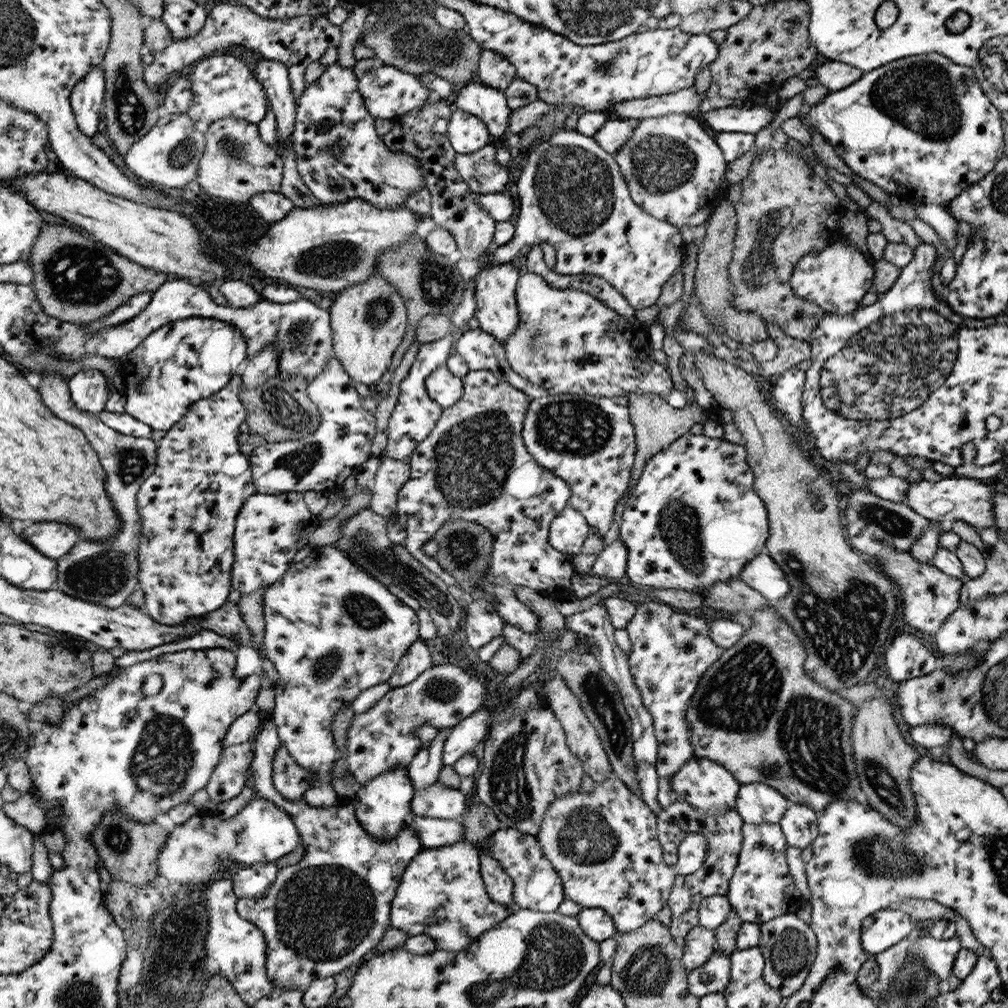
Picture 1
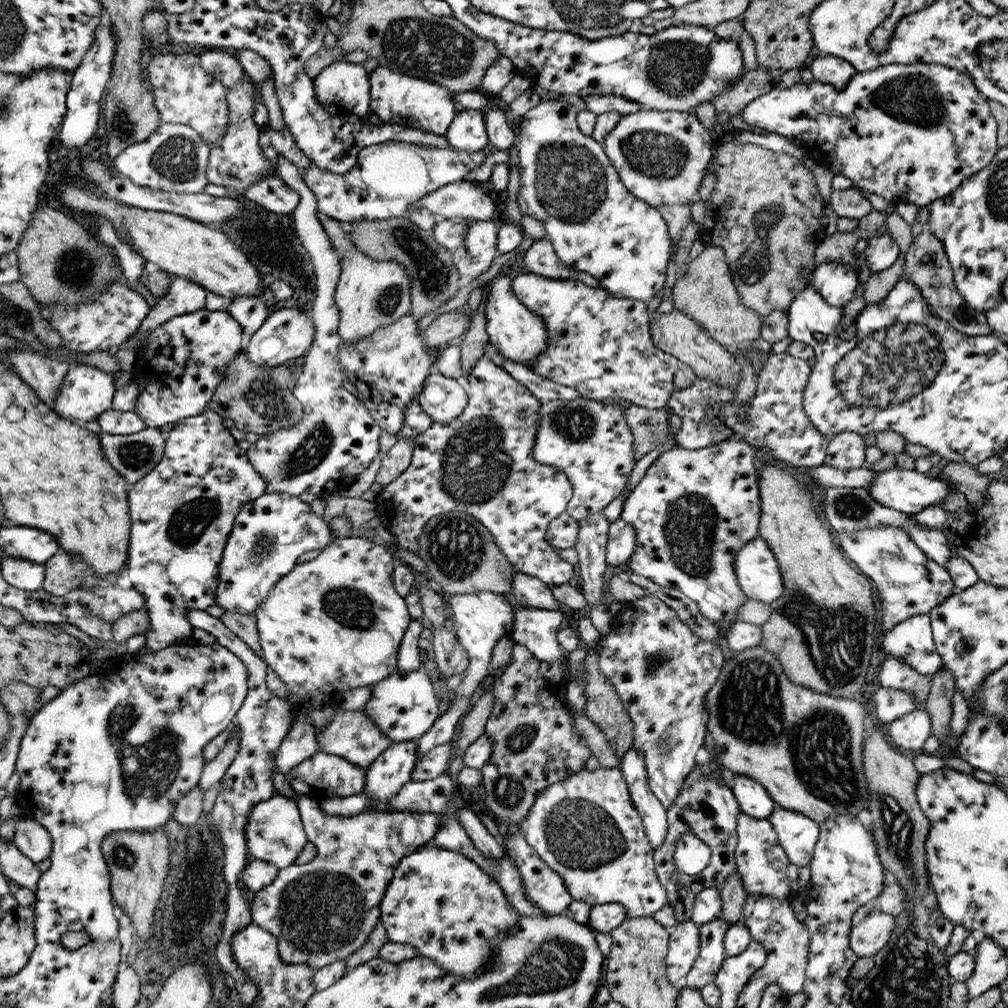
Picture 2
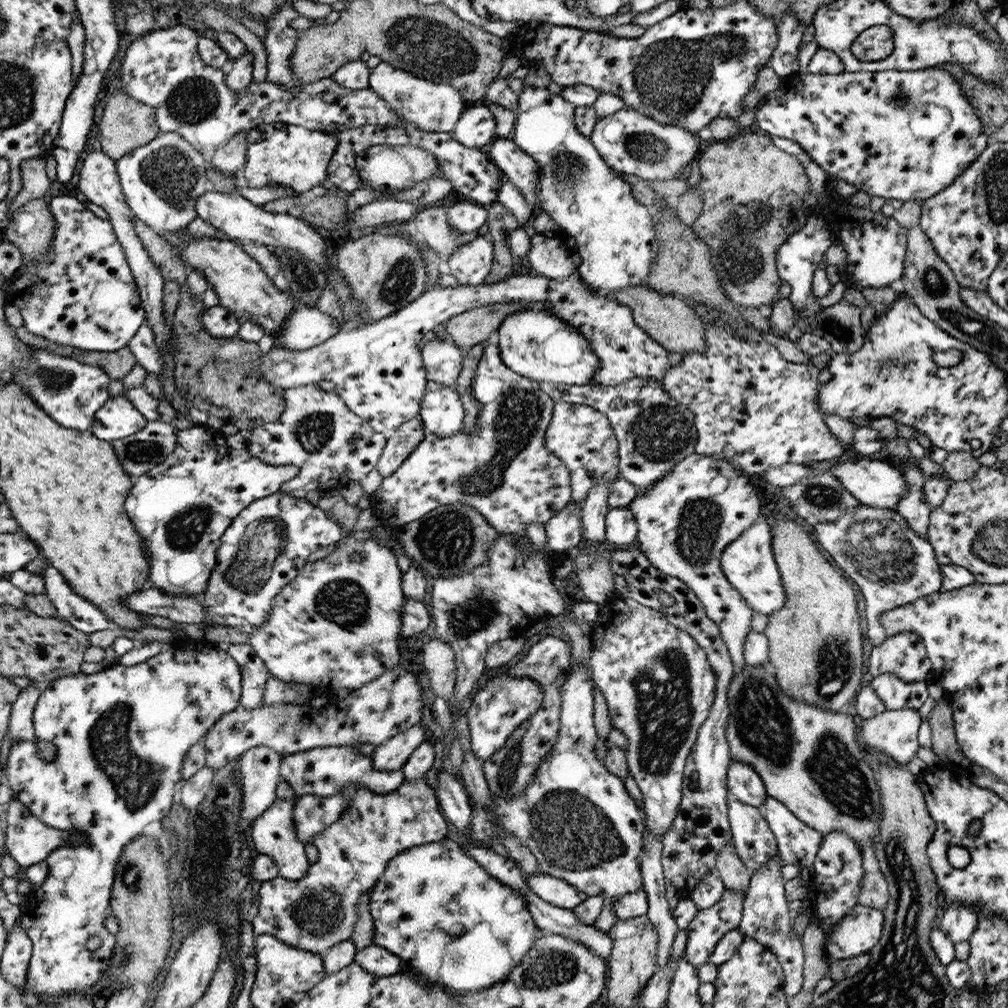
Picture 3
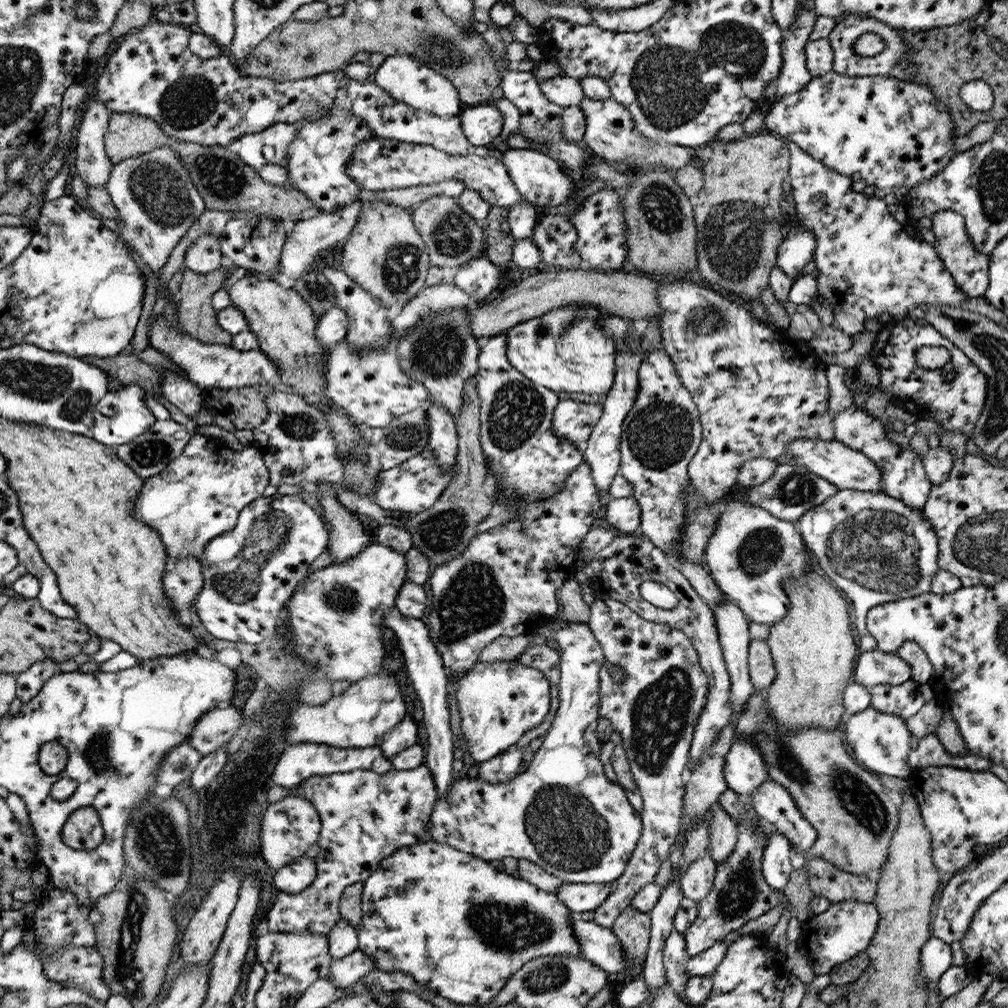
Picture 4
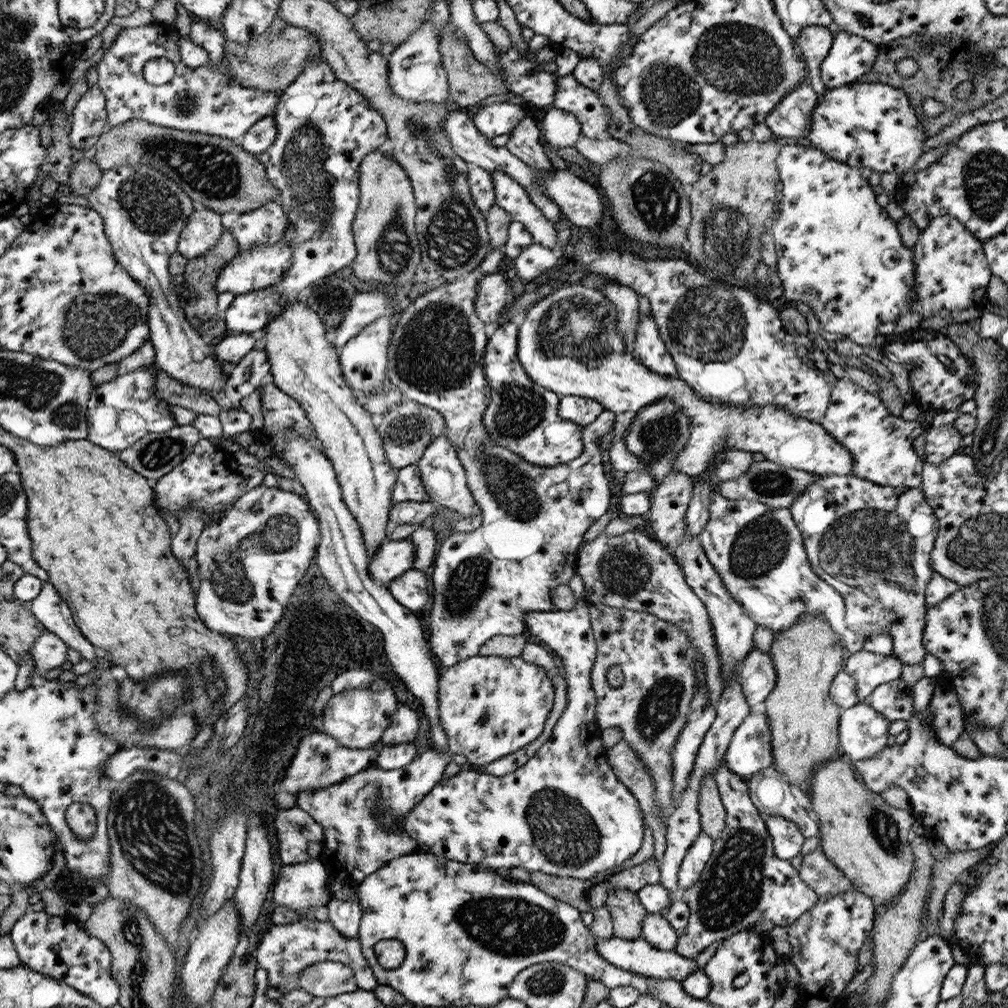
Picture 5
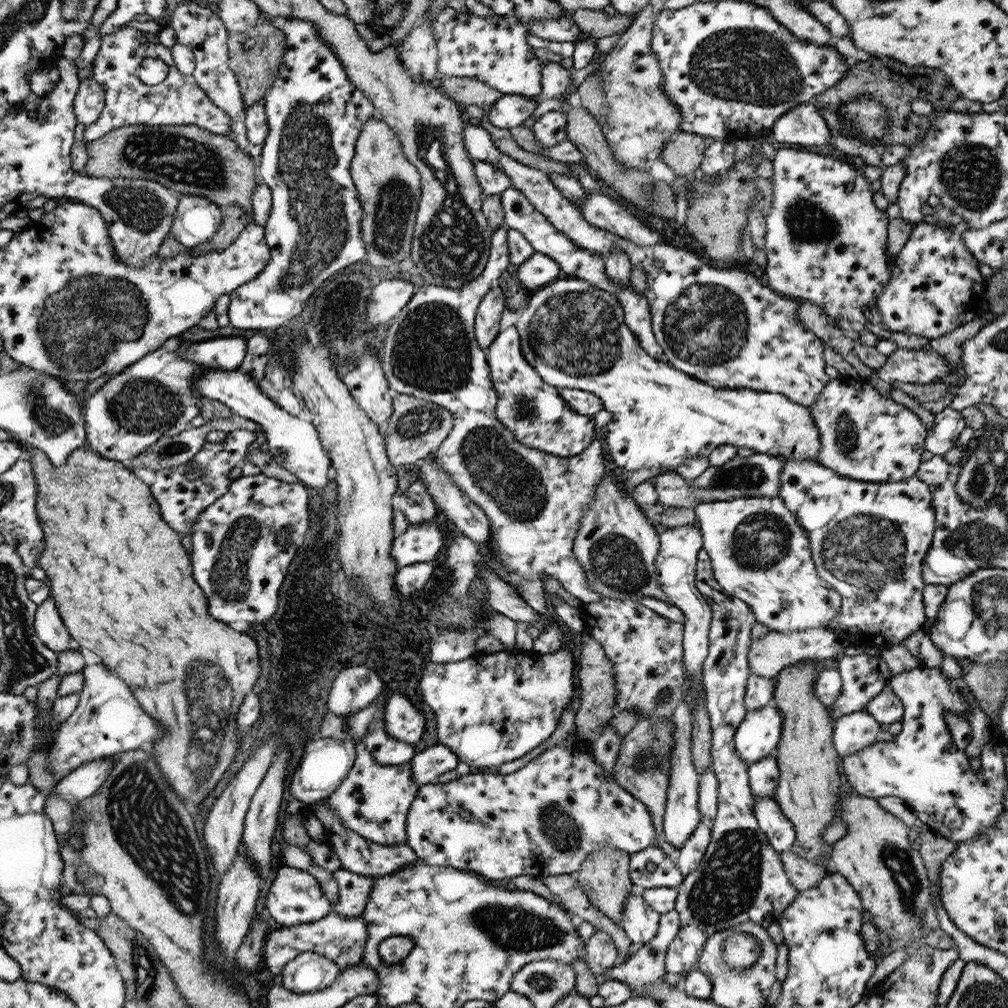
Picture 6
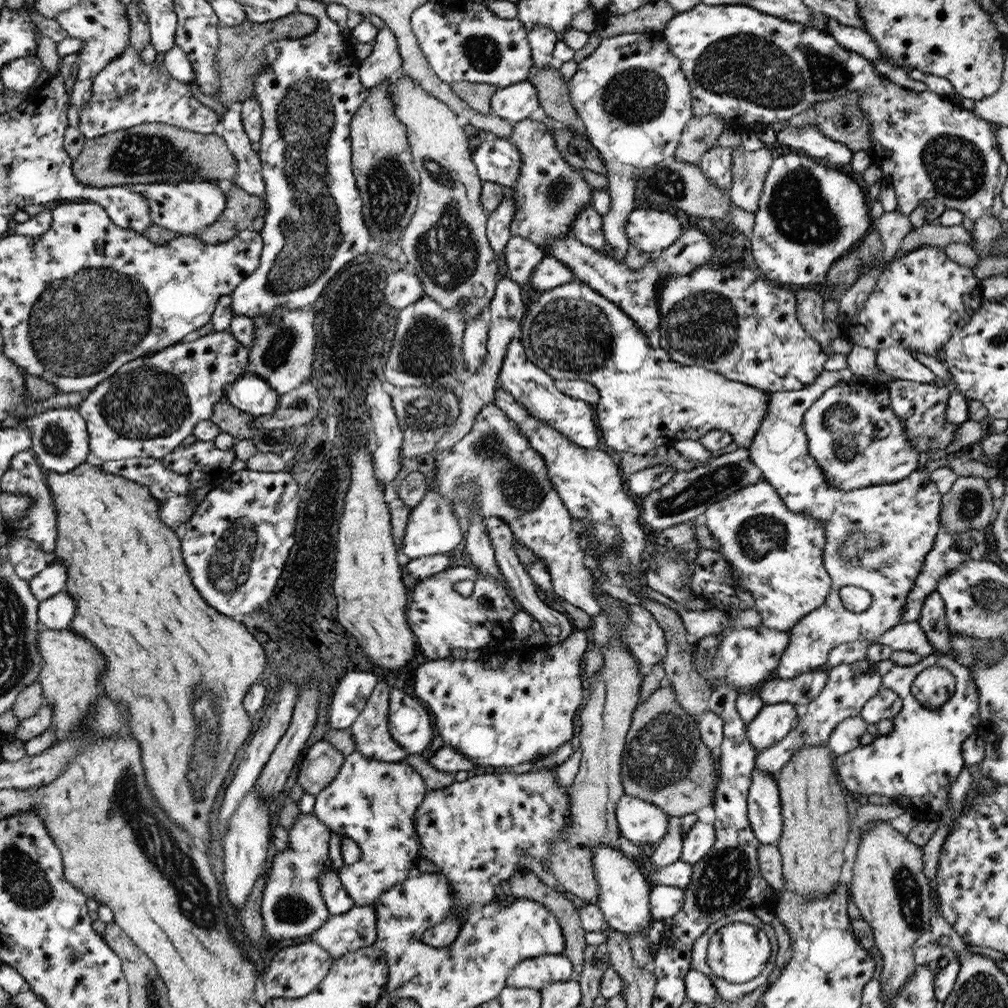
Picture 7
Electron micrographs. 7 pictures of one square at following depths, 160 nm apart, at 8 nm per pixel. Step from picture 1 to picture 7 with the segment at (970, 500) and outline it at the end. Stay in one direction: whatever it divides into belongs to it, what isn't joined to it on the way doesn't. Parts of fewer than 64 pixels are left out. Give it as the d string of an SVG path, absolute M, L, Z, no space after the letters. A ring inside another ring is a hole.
M573 280L570 284L562 284L558 288L552 288L542 291L538 296L536 302L532 302L530 309L525 314L521 324L521 337L519 338L524 345L524 353L526 359L531 364L537 365L538 368L544 370L546 374L550 375L555 382L560 380L585 380L591 382L598 391L599 401L596 404L596 412L598 412L598 425L600 426L601 441L606 444L608 449L614 455L627 452L628 454L646 454L653 448L658 448L660 443L668 447L674 446L678 441L692 440L700 441L709 431L723 431L732 436L733 442L736 443L740 449L748 449L752 444L752 439L756 436L756 431L760 429L762 420L765 419L769 411L769 400L771 396L763 390L748 386L744 383L739 383L734 380L728 380L722 375L712 372L712 370L698 367L696 365L680 365L676 363L665 349L652 348L648 342L647 337L642 333L642 330L632 321L627 315L615 304L606 300L604 296L594 292L590 286L586 286L577 280Z

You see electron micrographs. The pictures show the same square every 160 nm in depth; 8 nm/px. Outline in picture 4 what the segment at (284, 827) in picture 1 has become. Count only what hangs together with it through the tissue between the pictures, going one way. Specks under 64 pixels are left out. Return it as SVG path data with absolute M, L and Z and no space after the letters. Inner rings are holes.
M300 857L276 870L274 884L279 891L298 894L316 880L314 859Z

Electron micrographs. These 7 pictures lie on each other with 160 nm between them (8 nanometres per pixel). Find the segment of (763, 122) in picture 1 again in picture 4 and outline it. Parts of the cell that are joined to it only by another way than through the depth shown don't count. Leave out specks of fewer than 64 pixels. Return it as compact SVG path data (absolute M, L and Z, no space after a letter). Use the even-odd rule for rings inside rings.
M833 70L812 77L802 92L786 95L773 106L766 107L764 131L792 141L822 161L826 168L849 176L853 181L863 180L864 184L888 193L894 186L912 188L942 170L957 154L953 148L959 137L950 109L934 98L930 85L886 75L846 76Z

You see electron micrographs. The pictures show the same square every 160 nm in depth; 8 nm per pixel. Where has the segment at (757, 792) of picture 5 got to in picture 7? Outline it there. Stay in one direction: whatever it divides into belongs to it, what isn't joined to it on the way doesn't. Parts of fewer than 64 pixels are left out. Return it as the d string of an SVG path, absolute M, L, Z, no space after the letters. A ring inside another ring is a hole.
M867 659L839 664L832 667L828 674L826 686L810 704L802 707L794 728L776 744L758 752L759 755L755 758L756 769L764 770L776 777L779 770L786 766L797 750L804 745L826 743L833 728L845 718L858 715L866 702L883 686L881 676L876 672L875 664Z

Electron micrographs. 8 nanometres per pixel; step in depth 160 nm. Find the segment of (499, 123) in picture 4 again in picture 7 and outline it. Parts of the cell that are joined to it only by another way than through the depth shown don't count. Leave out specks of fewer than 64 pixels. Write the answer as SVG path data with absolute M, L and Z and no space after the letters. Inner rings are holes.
M530 80L497 89L492 98L492 110L512 124L528 119L538 107L537 90Z

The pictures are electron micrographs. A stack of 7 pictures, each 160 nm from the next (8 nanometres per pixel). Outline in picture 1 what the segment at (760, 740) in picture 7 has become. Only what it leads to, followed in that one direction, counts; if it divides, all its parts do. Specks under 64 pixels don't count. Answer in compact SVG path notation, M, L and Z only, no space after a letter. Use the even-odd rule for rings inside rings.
M753 783L740 786L735 808L748 824L780 822L790 806L788 800L768 784Z

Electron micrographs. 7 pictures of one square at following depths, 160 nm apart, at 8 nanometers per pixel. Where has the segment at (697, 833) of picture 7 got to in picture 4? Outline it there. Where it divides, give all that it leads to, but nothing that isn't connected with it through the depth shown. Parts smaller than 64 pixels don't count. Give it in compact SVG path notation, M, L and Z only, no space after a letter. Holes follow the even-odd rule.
M706 852L693 860L686 869L686 872L679 874L680 886L685 898L689 900L702 901L708 896L708 892L714 886L717 864Z

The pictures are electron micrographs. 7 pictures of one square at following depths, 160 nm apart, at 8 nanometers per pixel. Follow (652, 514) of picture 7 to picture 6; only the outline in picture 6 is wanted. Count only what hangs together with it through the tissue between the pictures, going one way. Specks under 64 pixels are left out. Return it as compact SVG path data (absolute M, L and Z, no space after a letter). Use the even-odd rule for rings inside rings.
M754 453L748 457L736 455L722 466L709 467L694 480L686 480L677 472L666 472L649 478L657 492L656 502L664 508L693 508L698 503L711 503L715 500L734 500L738 497L779 496L780 477L783 469L781 459L764 453Z

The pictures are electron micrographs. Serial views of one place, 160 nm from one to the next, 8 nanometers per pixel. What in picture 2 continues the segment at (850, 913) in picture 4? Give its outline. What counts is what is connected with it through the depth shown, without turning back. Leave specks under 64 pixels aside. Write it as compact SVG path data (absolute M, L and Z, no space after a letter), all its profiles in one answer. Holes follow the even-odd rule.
M875 903L858 908L852 917L849 938L851 950L859 957L874 957L882 948L888 946L887 942L894 927L894 916L878 910Z

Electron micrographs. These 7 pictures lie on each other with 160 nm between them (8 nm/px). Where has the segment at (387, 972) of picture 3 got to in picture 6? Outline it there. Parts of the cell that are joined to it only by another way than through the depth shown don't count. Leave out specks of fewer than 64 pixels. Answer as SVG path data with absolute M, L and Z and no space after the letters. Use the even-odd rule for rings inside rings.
M306 951L285 967L278 984L295 993L321 991L337 982L341 969L337 961Z

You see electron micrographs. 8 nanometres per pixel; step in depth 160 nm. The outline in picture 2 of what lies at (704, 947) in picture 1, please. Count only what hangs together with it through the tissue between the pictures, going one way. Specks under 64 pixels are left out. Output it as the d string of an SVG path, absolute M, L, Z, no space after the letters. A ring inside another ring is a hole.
M680 922L670 930L666 964L673 985L682 984L690 972L699 955L700 941L699 925L695 922Z

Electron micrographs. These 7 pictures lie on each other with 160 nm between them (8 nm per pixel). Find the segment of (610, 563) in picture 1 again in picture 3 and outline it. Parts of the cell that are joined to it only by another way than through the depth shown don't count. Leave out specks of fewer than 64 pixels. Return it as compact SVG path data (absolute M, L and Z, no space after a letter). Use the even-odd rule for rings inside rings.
M627 506L608 511L605 520L605 538L615 549L624 549L636 543L637 522L634 513Z

